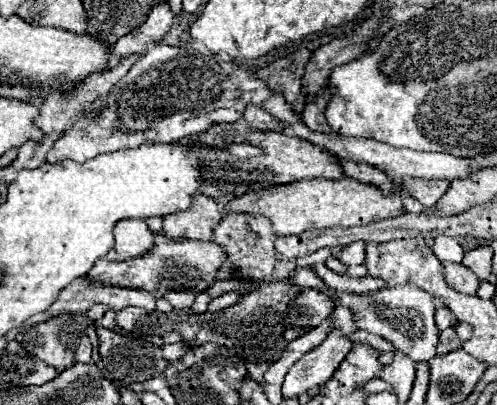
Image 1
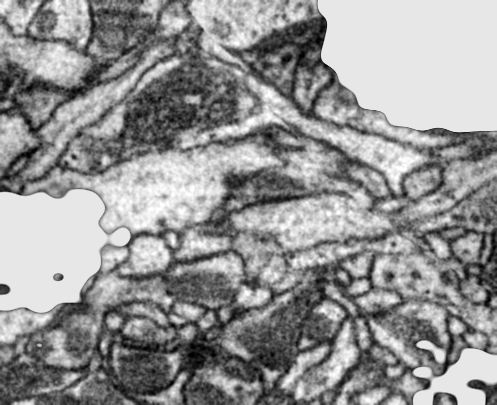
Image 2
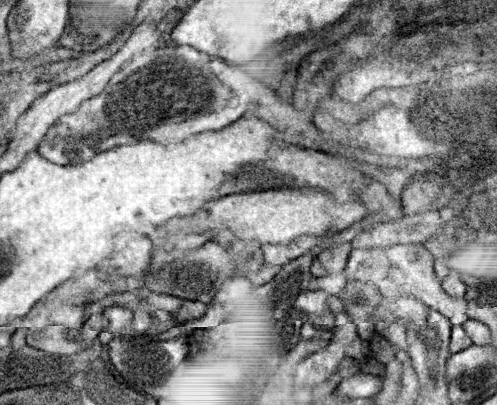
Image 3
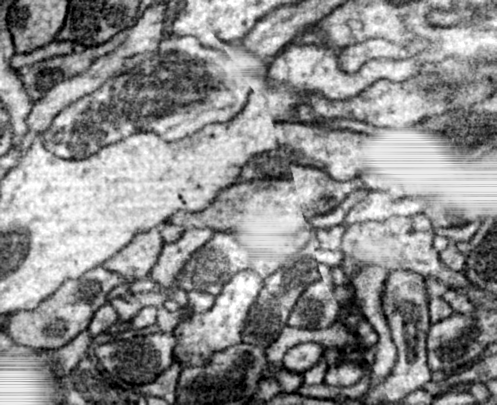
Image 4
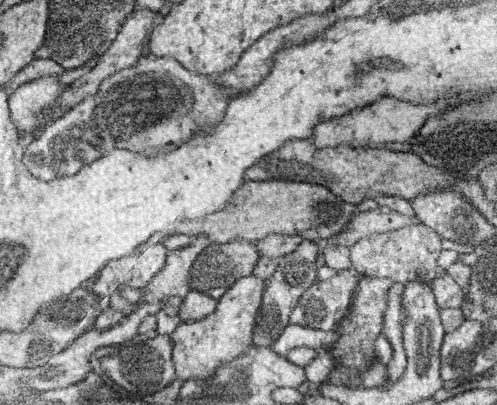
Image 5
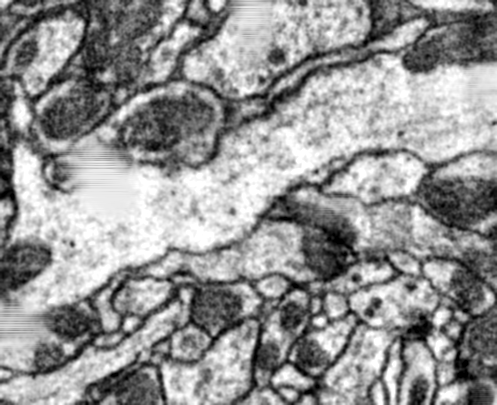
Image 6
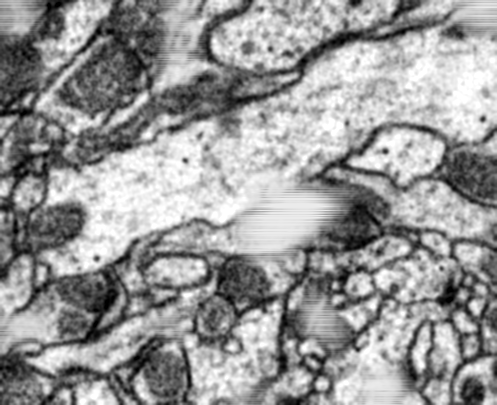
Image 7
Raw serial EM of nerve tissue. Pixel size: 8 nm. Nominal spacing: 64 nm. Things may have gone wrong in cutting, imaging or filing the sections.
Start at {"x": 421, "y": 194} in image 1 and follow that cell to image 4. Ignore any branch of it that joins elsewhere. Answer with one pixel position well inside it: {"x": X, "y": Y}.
{"x": 343, "y": 153}

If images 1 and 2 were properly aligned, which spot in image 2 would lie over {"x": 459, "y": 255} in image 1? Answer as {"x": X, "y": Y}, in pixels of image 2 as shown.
{"x": 448, "y": 245}

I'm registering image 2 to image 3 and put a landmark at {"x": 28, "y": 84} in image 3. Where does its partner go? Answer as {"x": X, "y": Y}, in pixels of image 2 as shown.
{"x": 50, "y": 93}

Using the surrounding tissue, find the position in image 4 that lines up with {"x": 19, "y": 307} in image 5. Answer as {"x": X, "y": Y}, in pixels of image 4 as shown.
{"x": 33, "y": 287}

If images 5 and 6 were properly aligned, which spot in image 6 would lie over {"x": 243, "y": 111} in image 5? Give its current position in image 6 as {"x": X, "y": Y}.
{"x": 271, "y": 136}

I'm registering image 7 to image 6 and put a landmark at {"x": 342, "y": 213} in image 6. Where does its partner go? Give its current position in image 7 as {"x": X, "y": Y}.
{"x": 369, "y": 186}

